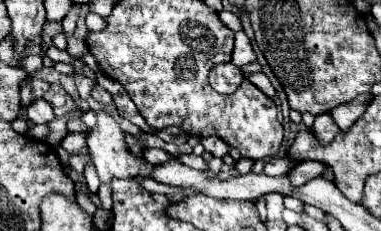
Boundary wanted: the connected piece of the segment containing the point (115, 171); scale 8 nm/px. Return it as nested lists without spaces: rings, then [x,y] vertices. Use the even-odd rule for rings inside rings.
[[[97,112],[97,126],[91,130],[89,134],[89,154],[93,158],[93,164],[95,164],[95,170],[97,170],[97,176],[101,180],[101,188],[99,188],[99,198],[101,198],[101,204],[103,204],[103,210],[111,210],[111,180],[113,178],[129,178],[129,170],[133,170],[133,176],[135,176],[135,170],[137,174],[141,176],[147,176],[149,178],[149,170],[153,168],[153,164],[147,164],[143,158],[135,158],[125,142],[125,136],[119,128],[119,124],[107,114],[107,112]]]

